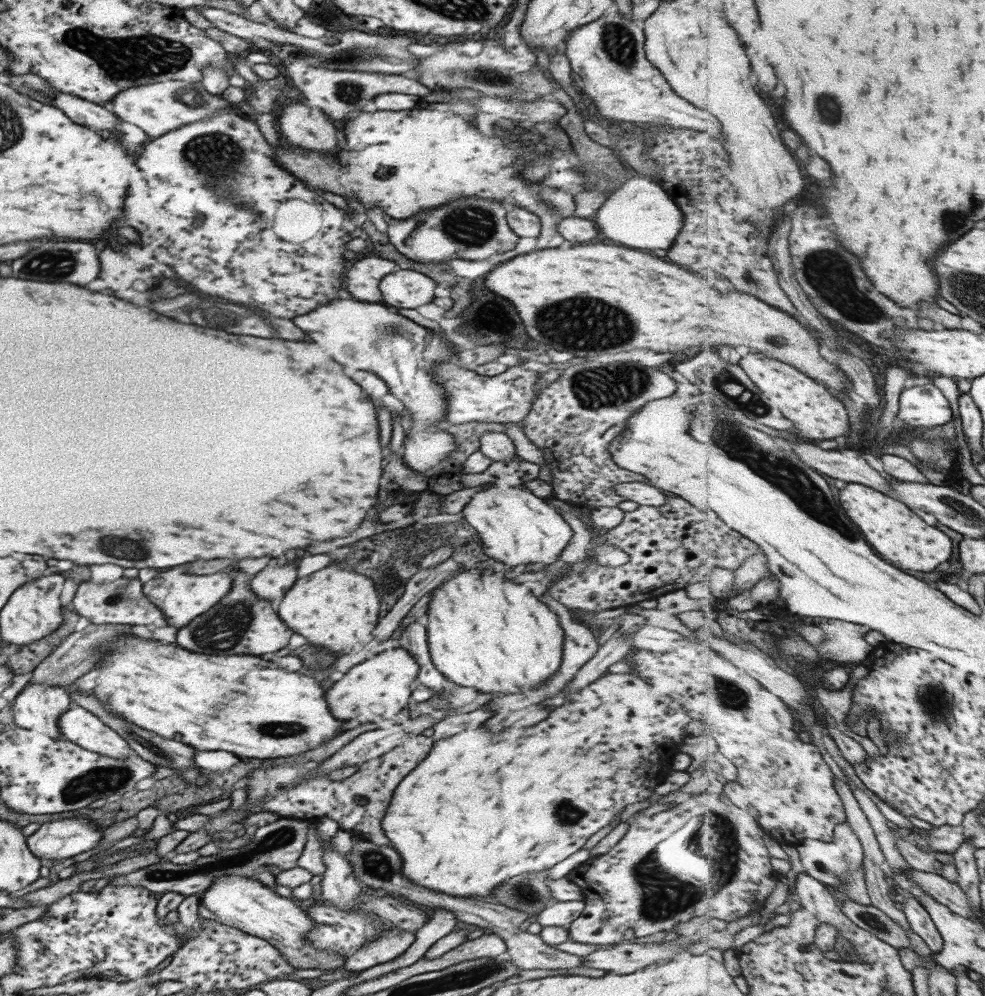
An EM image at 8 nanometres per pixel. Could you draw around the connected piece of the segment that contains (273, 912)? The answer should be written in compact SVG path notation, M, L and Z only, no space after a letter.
M220 875L210 888L196 895L199 897L199 916L267 940L281 952L295 970L307 968L336 970L345 963L345 956L337 954L335 950L323 950L311 946L307 934L313 929L315 922L300 907L300 902L278 895L251 877Z

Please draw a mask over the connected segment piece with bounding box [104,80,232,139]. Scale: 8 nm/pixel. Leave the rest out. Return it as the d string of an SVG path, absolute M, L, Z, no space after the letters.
M180 80L136 85L134 88L117 92L108 104L104 104L104 107L111 110L117 118L142 128L147 135L154 139L231 106L232 104L222 98L222 95L206 92L201 82L186 84Z

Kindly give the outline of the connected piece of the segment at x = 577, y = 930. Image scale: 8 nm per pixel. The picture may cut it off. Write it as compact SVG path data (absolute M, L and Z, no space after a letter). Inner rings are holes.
M729 792L679 796L674 807L650 817L639 816L624 833L608 852L590 858L566 876L580 887L585 901L581 915L566 928L574 942L606 947L668 930L678 922L694 926L698 919L716 918L732 923L763 909L766 899L778 886L776 868L766 844L767 832L756 816L734 804ZM656 844L680 844L684 848L680 860L672 864L672 868L680 868L680 880L660 866L654 855Z

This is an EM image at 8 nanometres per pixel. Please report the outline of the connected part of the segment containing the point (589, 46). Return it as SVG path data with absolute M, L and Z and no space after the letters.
M619 10L571 30L566 37L564 51L572 71L582 77L585 101L598 110L599 115L617 122L699 131L706 136L715 135L726 140L722 121L714 111L707 113L672 92L660 69L645 57L642 25L625 17Z

